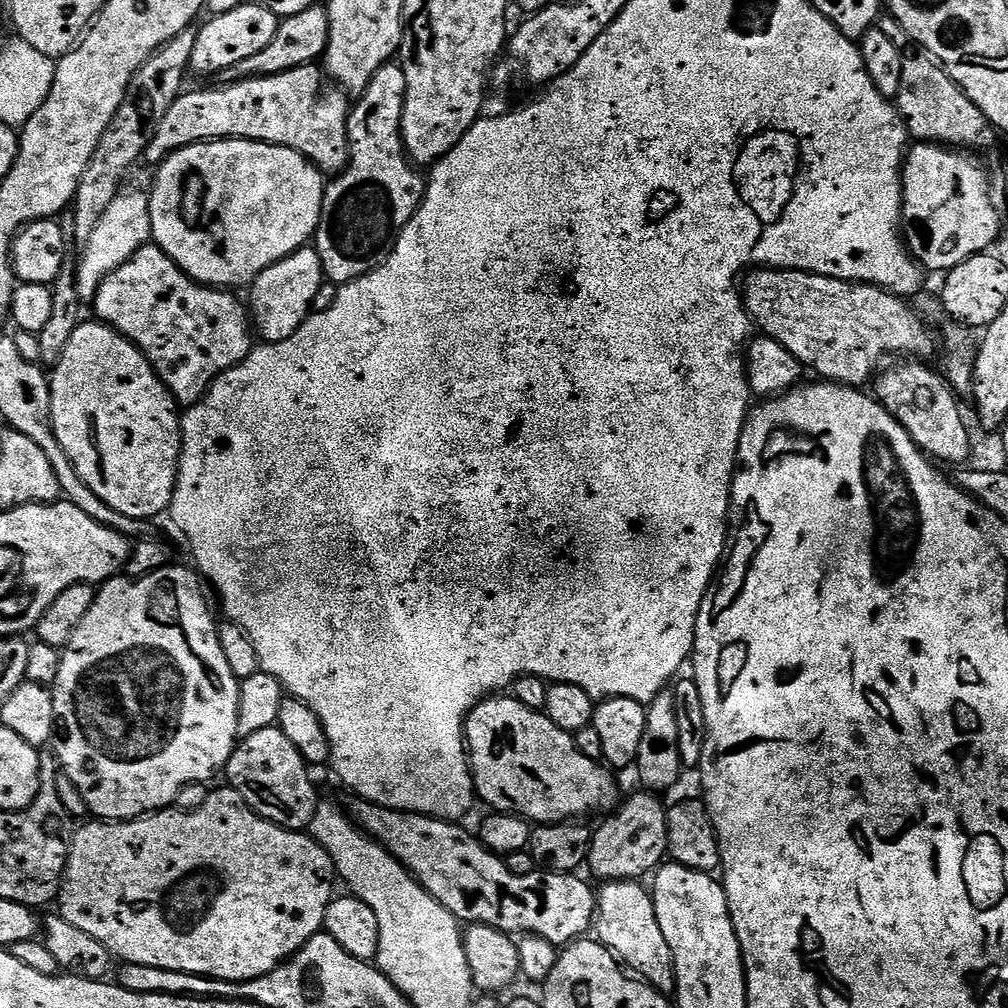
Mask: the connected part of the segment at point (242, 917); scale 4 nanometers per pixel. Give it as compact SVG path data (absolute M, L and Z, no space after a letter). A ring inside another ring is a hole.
M230 786L223 787L217 792L216 789L209 791L206 802L202 802L202 806L193 812L157 810L135 820L92 822L96 824L88 824L85 828L77 827L72 834L64 881L60 883L59 915L64 916L70 926L78 926L78 930L90 934L90 938L98 938L98 942L102 942L102 946L106 946L113 957L125 964L178 970L195 976L209 976L211 980L229 980L231 984L262 978L273 972L288 957L295 956L306 941L323 929L326 910L334 899L334 865L330 854L326 854L323 846L313 840L311 835L303 831L291 832L289 828L262 818L246 803L242 794L238 794L238 790Z

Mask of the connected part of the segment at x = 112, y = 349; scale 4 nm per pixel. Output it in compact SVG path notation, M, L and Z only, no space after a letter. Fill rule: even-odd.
M82 322L70 334L70 342L66 342L66 350L62 350L62 358L56 361L54 371L51 373L52 386L52 429L62 446L66 450L66 458L74 462L76 471L75 479L84 483L83 487L91 492L93 497L104 508L118 510L118 514L126 514L135 520L151 521L151 516L160 516L172 507L172 495L176 489L176 471L180 469L180 421L181 413L178 411L176 400L172 391L158 378L158 374L152 369L151 362L139 352L134 344L131 344L120 332L115 332L110 325L103 322Z

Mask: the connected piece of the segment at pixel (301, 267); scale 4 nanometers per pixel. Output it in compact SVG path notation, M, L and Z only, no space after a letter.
M312 246L299 248L274 266L262 270L262 274L258 274L250 286L250 320L259 339L265 344L281 344L284 340L289 340L308 319L314 298L325 282L324 267Z

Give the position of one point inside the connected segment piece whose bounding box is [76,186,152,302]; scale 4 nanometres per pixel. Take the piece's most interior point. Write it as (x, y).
(126, 226)

